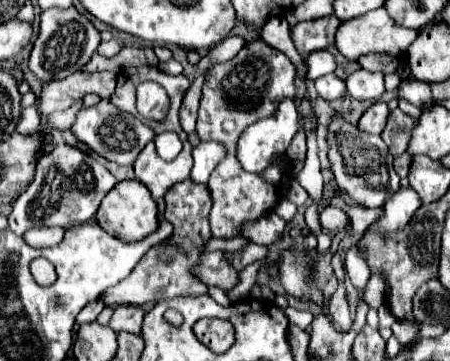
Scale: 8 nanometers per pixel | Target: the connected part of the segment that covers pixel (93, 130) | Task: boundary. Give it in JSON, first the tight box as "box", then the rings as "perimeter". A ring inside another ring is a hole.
{"box":[72,98,154,164],"perimeter":[[[102,98],[98,104],[94,104],[90,108],[82,106],[80,112],[76,114],[72,132],[76,134],[76,138],[80,142],[88,144],[96,154],[100,154],[116,164],[132,164],[136,160],[136,156],[142,152],[142,148],[154,138],[154,132],[146,124],[142,124],[132,114],[118,110],[108,98]]]}

